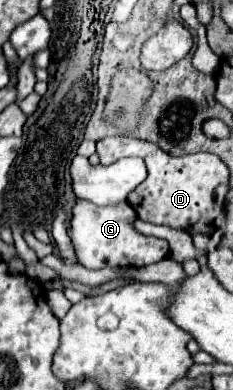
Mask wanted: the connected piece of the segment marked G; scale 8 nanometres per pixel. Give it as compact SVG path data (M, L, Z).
M76 200L70 218L70 238L76 248L76 258L82 266L100 270L100 268L126 268L126 266L148 266L160 262L168 256L168 242L142 236L134 228L134 210L126 202L110 204L110 206L96 206L86 200Z

